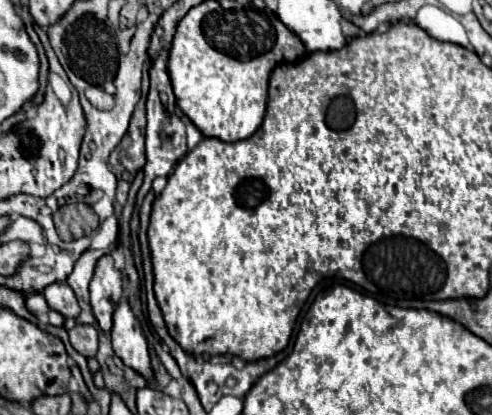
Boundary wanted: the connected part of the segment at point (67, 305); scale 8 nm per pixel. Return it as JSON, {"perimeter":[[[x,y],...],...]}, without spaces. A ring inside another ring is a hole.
{"perimeter":[[[53,282],[43,290],[43,296],[47,298],[49,308],[61,312],[65,318],[77,318],[81,312],[75,292],[65,282]]]}

